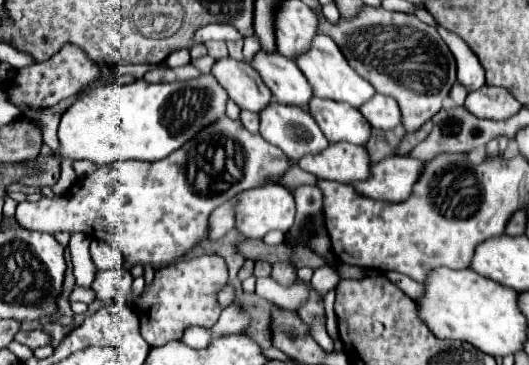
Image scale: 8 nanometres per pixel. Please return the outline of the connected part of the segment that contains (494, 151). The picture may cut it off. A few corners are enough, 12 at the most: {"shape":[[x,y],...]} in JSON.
{"shape":[[507,137],[493,139],[487,145],[487,157],[503,155]]}

